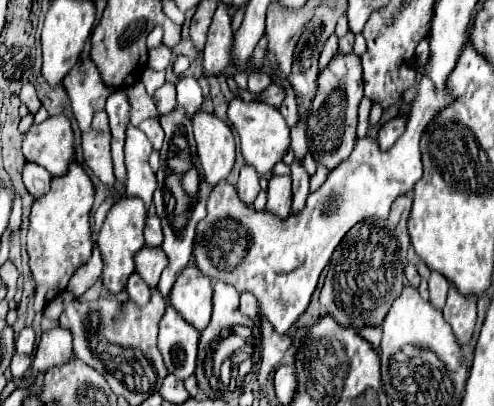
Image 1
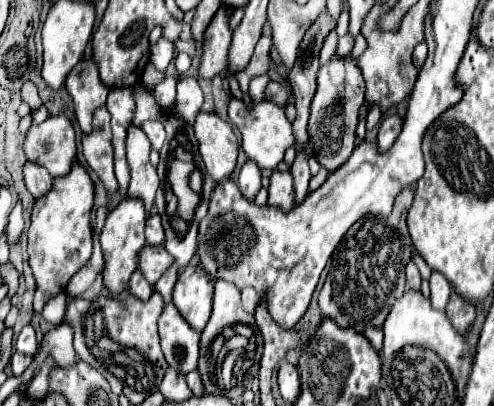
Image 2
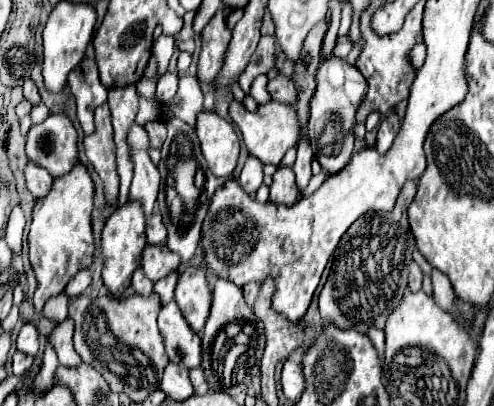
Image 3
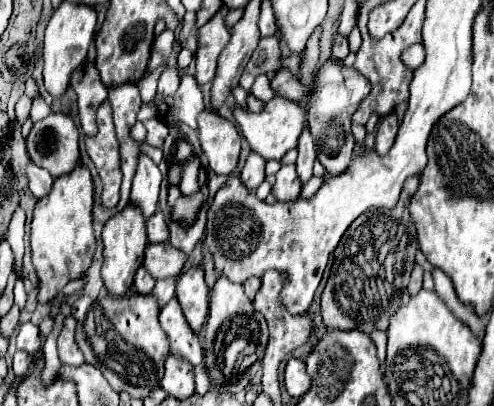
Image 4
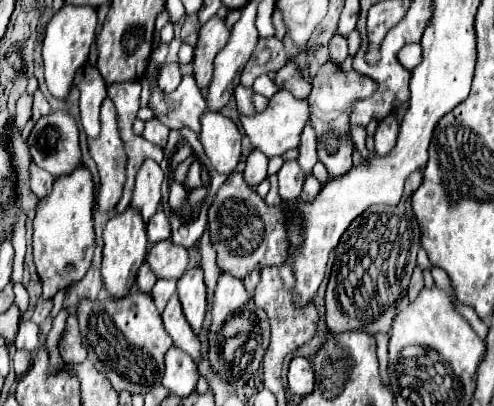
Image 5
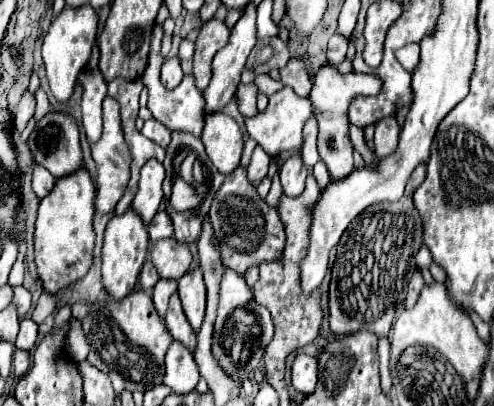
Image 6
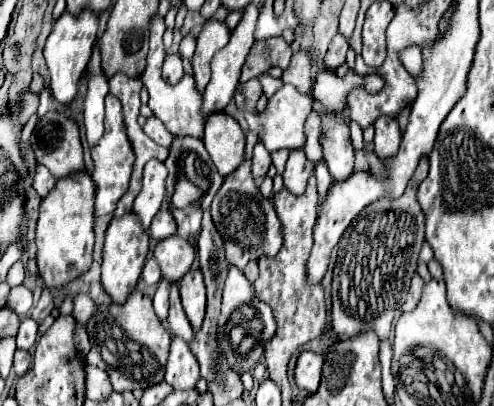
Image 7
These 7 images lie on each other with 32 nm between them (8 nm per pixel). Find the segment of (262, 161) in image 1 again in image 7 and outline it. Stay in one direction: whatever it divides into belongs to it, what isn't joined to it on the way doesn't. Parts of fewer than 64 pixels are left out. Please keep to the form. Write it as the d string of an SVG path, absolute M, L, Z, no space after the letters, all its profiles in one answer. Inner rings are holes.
M286 84L282 86L270 100L268 106L262 114L246 114L246 122L250 132L256 134L258 142L264 144L264 148L268 148L268 152L276 152L282 148L288 150L296 150L304 146L304 122L312 112L312 100L306 94L300 94L294 86Z

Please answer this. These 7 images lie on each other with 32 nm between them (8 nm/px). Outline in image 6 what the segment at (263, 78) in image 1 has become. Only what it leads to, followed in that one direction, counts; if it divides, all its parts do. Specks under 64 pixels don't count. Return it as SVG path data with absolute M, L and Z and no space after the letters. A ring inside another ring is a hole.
M260 74L256 76L256 86L258 86L258 92L266 94L266 96L272 96L274 92L278 92L284 84L280 84L278 80L272 80L268 74Z

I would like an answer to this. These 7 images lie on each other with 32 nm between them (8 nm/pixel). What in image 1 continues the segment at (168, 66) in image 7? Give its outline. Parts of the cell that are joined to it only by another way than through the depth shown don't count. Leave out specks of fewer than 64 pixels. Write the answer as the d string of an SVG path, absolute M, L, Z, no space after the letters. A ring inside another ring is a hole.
M164 84L154 94L154 104L158 110L158 116L168 116L176 108L176 88L174 84Z

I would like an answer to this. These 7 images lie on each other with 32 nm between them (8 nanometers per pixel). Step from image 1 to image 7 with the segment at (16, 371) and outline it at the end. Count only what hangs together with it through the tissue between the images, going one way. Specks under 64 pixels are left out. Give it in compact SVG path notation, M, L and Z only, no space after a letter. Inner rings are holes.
M16 350L16 354L14 354L14 372L16 372L16 376L22 376L24 372L28 372L30 362L32 362L30 352L26 352L26 350Z

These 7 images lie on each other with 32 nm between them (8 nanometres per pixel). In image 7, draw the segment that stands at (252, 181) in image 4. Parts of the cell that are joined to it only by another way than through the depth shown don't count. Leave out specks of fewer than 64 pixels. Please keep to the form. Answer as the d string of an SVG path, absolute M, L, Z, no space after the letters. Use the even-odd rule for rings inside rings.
M258 142L254 148L254 156L252 156L252 176L256 182L266 176L270 164L272 164L272 158L270 158L268 150Z

